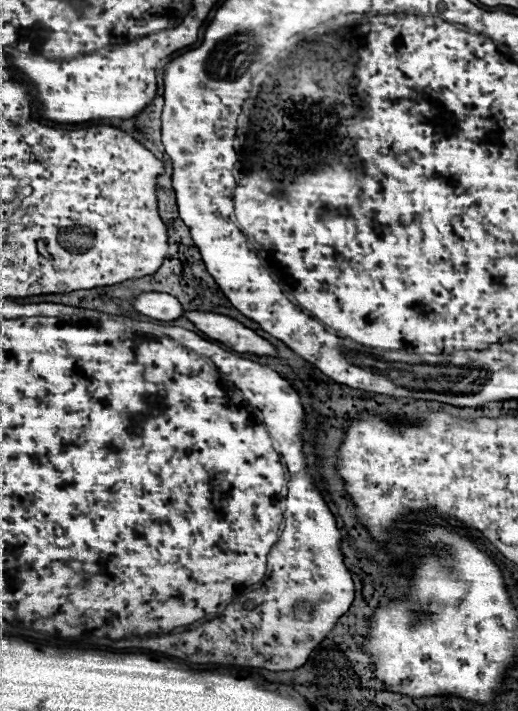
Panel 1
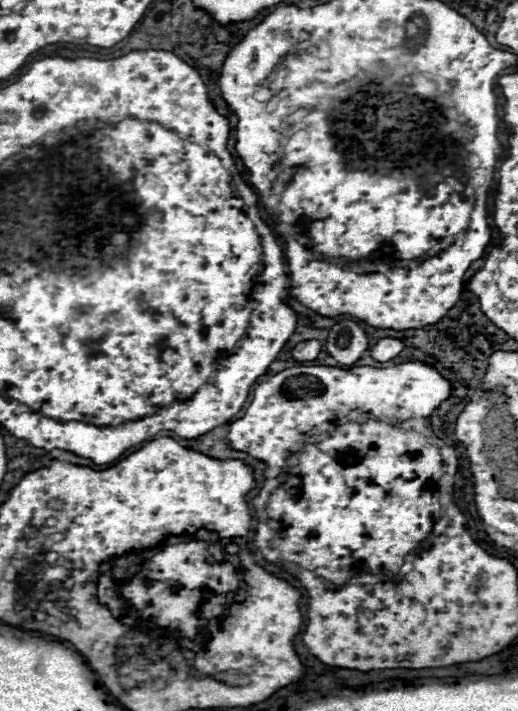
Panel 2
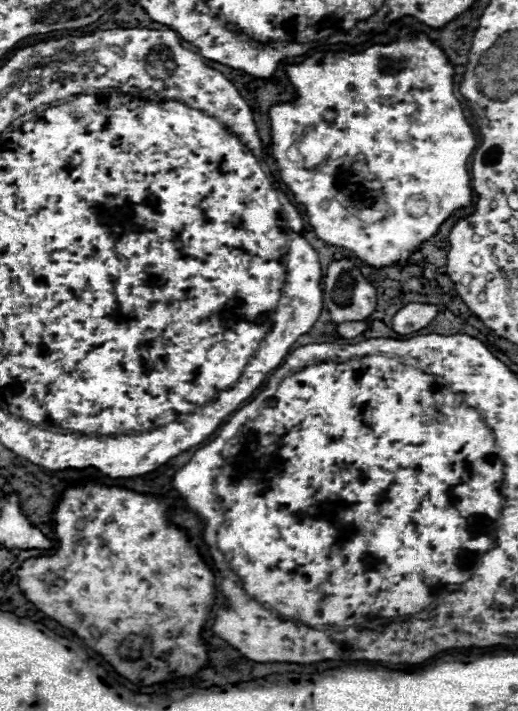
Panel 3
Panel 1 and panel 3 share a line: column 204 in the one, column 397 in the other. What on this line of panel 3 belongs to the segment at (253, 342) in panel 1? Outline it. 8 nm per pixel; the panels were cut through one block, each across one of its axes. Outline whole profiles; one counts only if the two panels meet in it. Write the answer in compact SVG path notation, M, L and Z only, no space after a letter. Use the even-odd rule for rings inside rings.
M408 304L400 308L392 318L392 330L400 336L412 334L416 330L426 328L438 314L438 308L434 304Z

